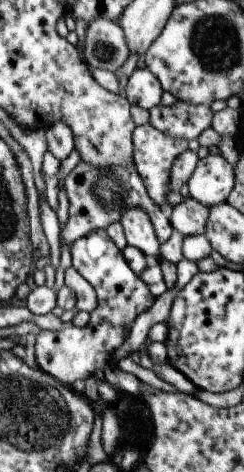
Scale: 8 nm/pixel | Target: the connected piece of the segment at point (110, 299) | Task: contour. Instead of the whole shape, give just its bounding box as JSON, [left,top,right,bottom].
[34,229,155,387]

